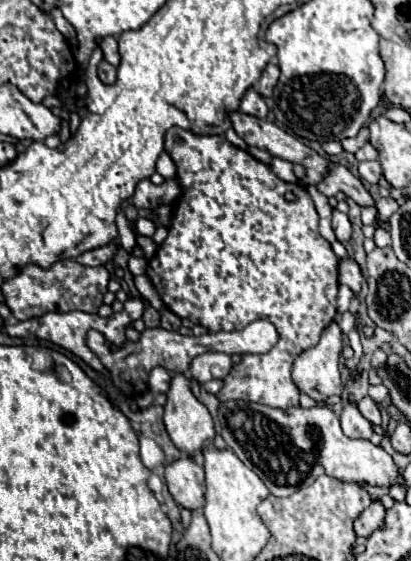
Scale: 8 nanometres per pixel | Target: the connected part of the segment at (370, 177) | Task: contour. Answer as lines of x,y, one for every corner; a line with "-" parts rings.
361,161
357,169
359,169
359,177
369,183
377,183
381,177
381,165
377,161

